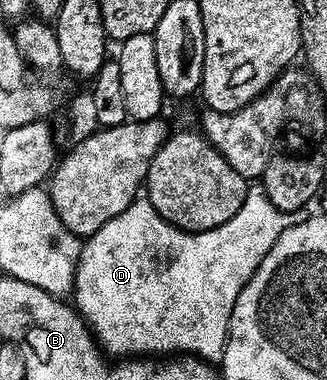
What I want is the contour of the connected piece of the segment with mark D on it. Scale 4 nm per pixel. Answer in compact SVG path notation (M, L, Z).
M260 187L249 188L234 219L226 219L226 223L201 233L187 233L162 219L147 199L134 200L122 215L114 215L110 223L102 223L102 227L81 244L76 278L72 284L72 293L76 297L74 308L87 322L92 336L109 358L191 355L209 363L223 362L230 315L242 287L246 287L266 251L274 247L278 235L297 220L297 214L278 211Z

